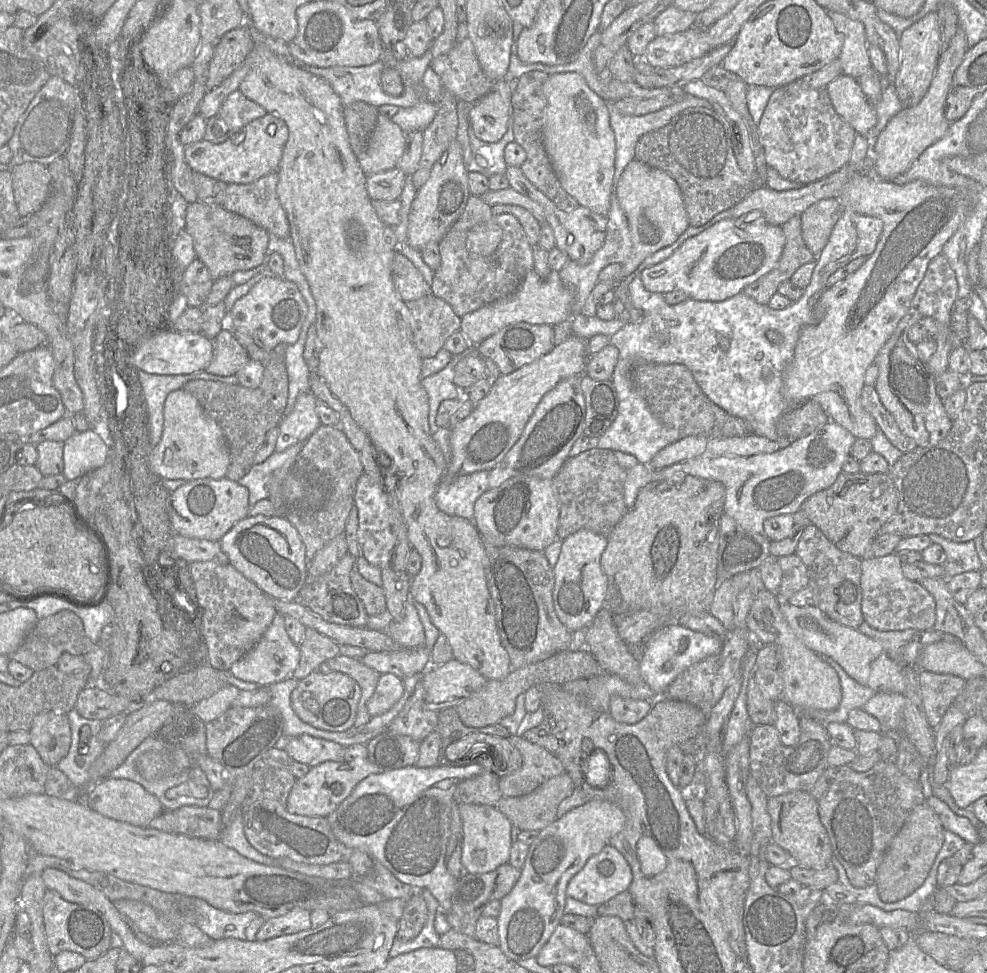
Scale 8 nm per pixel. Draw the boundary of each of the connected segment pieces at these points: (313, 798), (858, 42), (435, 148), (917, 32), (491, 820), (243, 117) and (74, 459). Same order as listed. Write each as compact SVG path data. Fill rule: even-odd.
M357 758L351 762L325 761L314 767L292 787L286 802L290 813L309 816L327 817L334 812L354 790L355 786L370 774L377 774L382 770L368 758Z
M828 12L836 30L842 35L843 45L839 55L842 74L857 79L872 68L869 43L864 25L844 14Z
M444 89L433 121L423 130L422 153L412 175L417 190L428 180L434 163L439 161L450 143L457 139L456 102L457 99Z
M930 12L899 35L901 47L900 67L893 79L897 95L903 107L913 107L926 95L934 77L942 52L938 12Z
M458 804L462 818L461 861L471 874L483 874L508 863L512 823L496 806L484 804Z
M236 90L227 96L218 113L206 120L204 140L222 143L251 121L266 114L262 106Z
M102 430L75 432L64 442L62 474L67 480L81 479L108 461L108 440Z

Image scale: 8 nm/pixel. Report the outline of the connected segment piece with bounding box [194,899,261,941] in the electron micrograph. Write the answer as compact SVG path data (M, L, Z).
M194 899L195 924L211 939L235 938L246 941L246 928L261 917L256 912L229 913L202 899Z

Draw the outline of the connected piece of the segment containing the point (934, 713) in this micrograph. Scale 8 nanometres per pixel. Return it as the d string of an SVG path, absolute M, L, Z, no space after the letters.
M918 670L923 709L929 725L934 730L965 684L966 680L955 675Z

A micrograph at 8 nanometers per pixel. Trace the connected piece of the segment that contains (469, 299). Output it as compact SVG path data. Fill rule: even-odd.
M474 195L469 196L461 215L438 242L438 249L441 263L434 271L431 294L446 301L460 318L513 294L525 275L534 268L532 245L518 219L511 214L493 214L491 206ZM488 220L501 228L502 239L491 254L482 256L469 251L466 240L473 226Z

